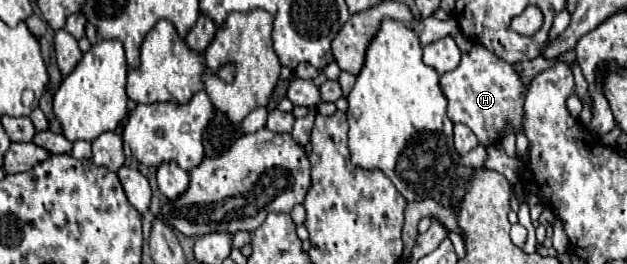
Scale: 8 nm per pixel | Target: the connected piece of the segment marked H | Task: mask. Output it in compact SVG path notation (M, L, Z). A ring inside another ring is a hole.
M473 44L469 54L461 56L461 62L455 70L441 74L441 90L447 98L447 112L453 122L467 124L481 144L499 142L505 132L505 120L511 120L513 132L523 128L523 100L525 88L517 78L513 64L503 62L483 44Z

